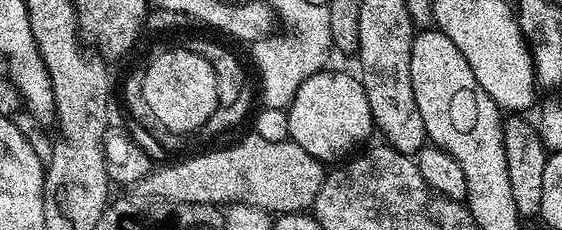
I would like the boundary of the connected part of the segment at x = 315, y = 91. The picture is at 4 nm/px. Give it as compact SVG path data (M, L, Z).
M332 70L318 71L313 74L308 80L302 82L300 88L297 90L296 96L293 98L288 109L288 124L289 124L289 137L296 143L300 144L305 151L308 151L310 155L318 159L321 162L329 162L328 160L334 160L342 157L344 154L349 155L352 148L362 143L370 134L374 132L374 120L371 116L371 105L368 104L367 93L364 92L361 81L354 75L354 77L348 74L342 74L340 72L332 72Z

